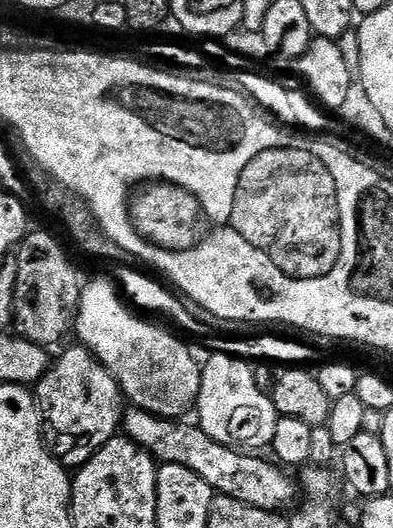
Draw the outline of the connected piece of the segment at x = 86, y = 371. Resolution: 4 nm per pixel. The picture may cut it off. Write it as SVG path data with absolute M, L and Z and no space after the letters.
M82 346L75 348L64 347L58 357L54 357L53 363L47 369L47 373L39 379L39 383L34 385L33 395L38 403L42 419L59 436L68 436L71 439L71 449L68 452L58 453L57 460L62 467L68 470L78 470L83 463L99 448L105 446L116 436L121 428L121 417L125 412L125 400L119 391L119 384L111 377L109 370L100 360L95 359L95 355Z

